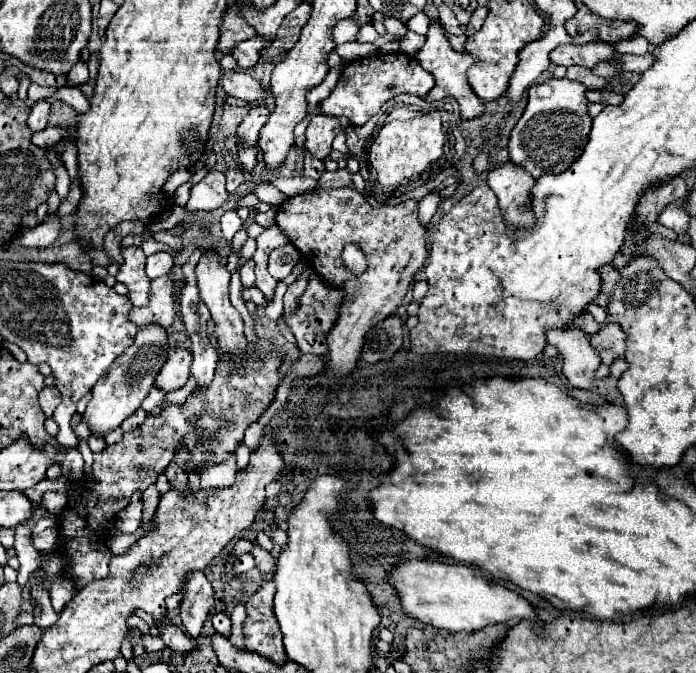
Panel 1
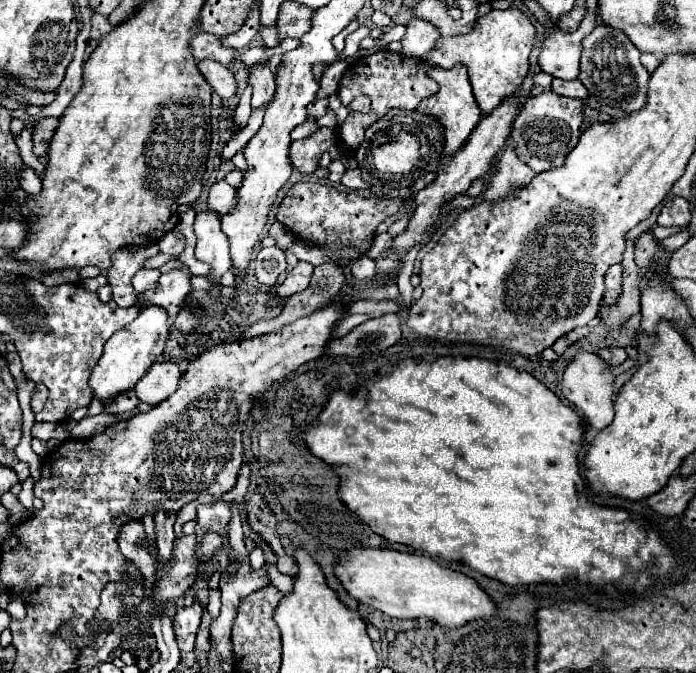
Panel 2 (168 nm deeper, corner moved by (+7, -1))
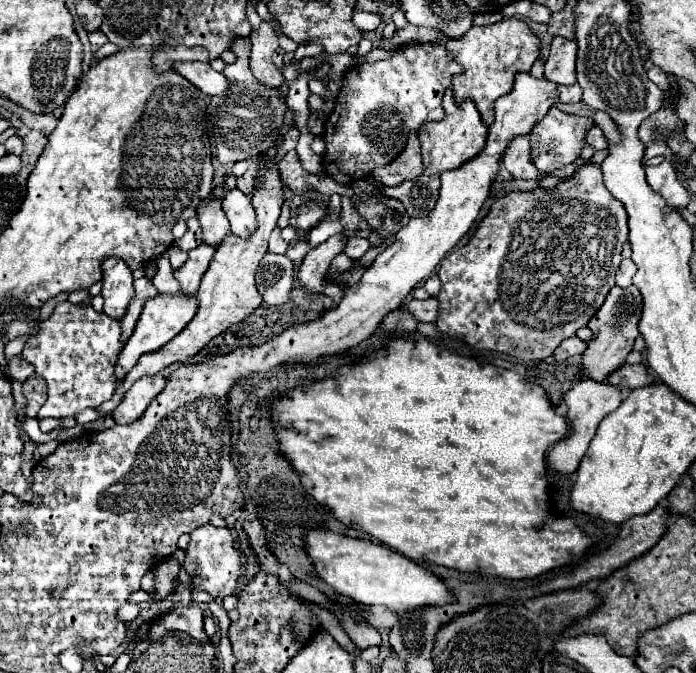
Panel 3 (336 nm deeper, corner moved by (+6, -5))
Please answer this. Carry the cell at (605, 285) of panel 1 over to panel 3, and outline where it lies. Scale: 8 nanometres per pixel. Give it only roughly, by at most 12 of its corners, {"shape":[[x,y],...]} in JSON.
{"shape":[[625,258],[617,270],[617,286],[631,286],[637,272],[633,260]]}

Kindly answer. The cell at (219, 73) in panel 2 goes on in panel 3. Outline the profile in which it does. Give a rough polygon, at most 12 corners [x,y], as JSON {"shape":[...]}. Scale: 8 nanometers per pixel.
{"shape":[[177,62],[173,70],[207,96],[229,86],[221,72],[203,62]]}

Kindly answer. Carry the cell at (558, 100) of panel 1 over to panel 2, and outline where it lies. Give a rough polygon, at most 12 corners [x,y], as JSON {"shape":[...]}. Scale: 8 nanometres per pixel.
{"shape":[[544,90],[522,106],[514,148],[534,172],[564,164],[584,102]]}

